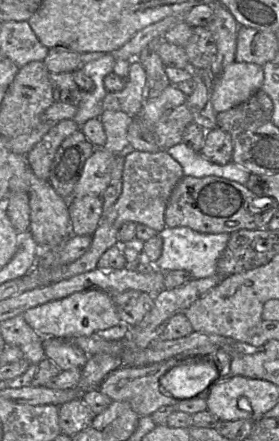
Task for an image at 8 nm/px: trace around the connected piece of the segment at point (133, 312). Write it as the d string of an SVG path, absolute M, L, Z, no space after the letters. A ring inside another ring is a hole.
M137 290L115 293L111 296L121 321L128 326L140 323L154 305L152 295Z

